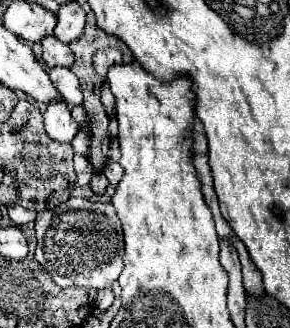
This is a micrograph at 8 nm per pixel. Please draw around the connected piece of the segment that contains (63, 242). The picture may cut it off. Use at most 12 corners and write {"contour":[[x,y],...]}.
{"contour":[[111,203],[37,213],[35,259],[59,287],[109,289],[123,271]]}

